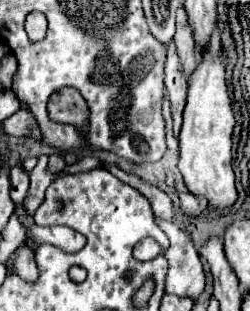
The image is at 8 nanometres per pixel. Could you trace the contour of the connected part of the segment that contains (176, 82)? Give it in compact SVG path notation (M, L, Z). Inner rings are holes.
M170 44L170 48L168 48L164 70L166 70L166 80L164 82L166 82L166 90L168 90L168 96L170 96L170 104L172 104L174 136L178 136L180 126L182 126L182 112L184 112L184 106L186 106L188 82L186 82L186 78L182 78L174 44Z

